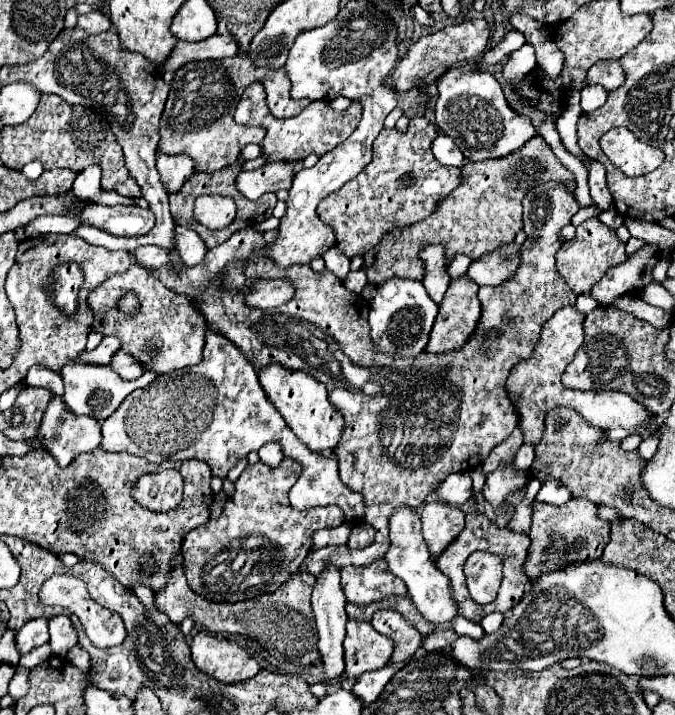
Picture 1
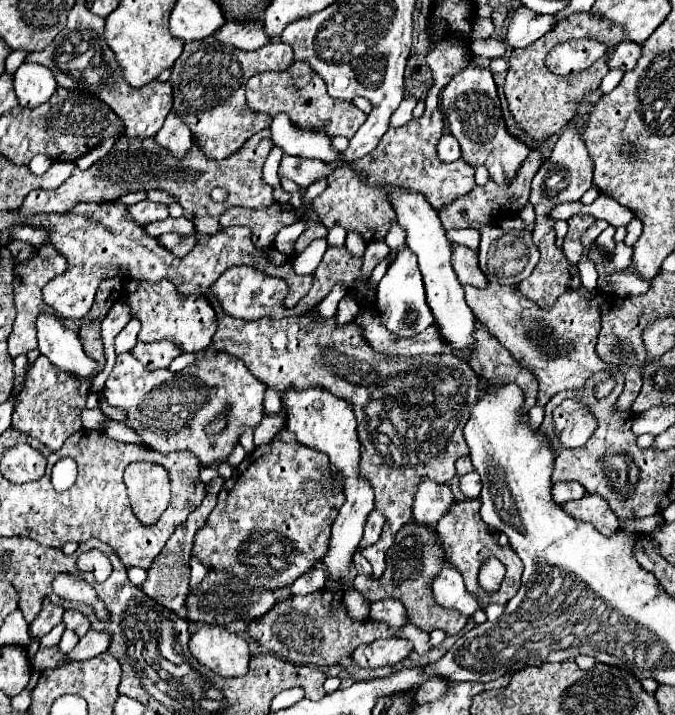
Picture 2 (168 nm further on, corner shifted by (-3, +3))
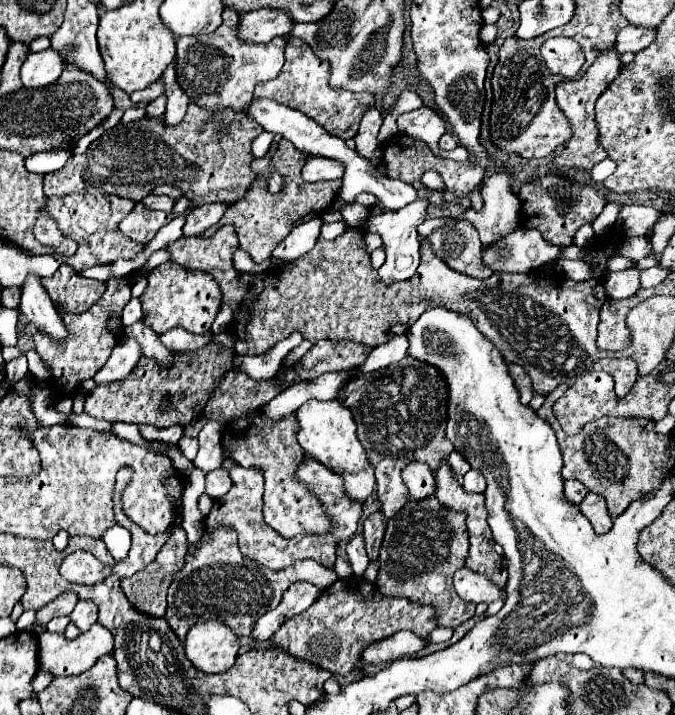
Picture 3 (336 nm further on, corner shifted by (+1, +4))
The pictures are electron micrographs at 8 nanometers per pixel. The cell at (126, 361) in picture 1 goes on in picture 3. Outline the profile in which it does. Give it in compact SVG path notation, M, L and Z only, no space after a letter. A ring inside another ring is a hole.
M174 328L174 330L166 332L166 334L162 334L160 340L168 350L184 352L184 350L196 350L196 348L206 346L212 340L212 334L204 336L204 334L192 334L188 330L184 330L184 328Z

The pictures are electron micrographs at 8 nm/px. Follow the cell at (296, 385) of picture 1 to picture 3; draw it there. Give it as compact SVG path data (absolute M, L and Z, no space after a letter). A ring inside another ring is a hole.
M308 400L298 408L298 424L300 424L298 442L306 450L306 454L322 462L336 474L340 474L346 482L348 494L364 502L372 494L376 478L374 478L374 468L370 464L368 452L364 450L364 446L356 436L356 422L352 412L338 400L330 400L330 402Z

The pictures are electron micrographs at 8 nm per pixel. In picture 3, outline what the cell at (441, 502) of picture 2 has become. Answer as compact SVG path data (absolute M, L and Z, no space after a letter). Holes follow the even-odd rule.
M408 462L402 468L402 480L406 484L406 488L410 490L414 500L424 500L430 494L436 492L436 484L434 484L434 474L432 470L422 464L422 462Z

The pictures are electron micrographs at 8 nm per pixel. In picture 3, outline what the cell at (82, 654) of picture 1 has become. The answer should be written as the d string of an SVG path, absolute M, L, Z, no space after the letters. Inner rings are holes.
M92 624L90 630L82 632L74 640L68 640L64 634L52 634L52 632L40 634L38 640L40 640L40 650L38 650L40 668L52 672L54 676L74 676L74 674L86 672L100 656L110 654L112 652L112 644L114 644L112 634L102 624Z

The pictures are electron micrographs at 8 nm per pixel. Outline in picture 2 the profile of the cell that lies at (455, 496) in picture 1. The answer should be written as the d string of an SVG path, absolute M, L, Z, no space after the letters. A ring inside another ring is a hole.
M476 471L460 477L460 491L464 493L464 497L476 499L480 495L480 489L482 489L482 483L480 483L480 475Z

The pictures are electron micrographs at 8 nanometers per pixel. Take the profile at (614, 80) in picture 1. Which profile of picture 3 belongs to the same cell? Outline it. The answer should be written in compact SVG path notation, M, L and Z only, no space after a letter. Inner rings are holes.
M628 24L622 28L616 36L616 50L620 54L624 52L640 52L646 46L650 46L656 38L656 28L644 28L644 26L632 26Z

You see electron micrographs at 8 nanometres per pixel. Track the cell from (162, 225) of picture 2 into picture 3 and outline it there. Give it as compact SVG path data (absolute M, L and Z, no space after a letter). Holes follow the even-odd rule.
M136 202L132 212L120 222L120 230L134 242L146 244L150 242L156 232L172 220L172 214L162 210L150 210L142 202Z

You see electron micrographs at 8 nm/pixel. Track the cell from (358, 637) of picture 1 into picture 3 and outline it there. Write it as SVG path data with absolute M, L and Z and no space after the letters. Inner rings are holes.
M402 630L386 640L374 642L370 648L366 648L366 652L362 654L362 660L370 662L370 664L386 664L386 662L392 662L398 658L414 656L424 646L426 646L424 638L416 636L414 632Z

